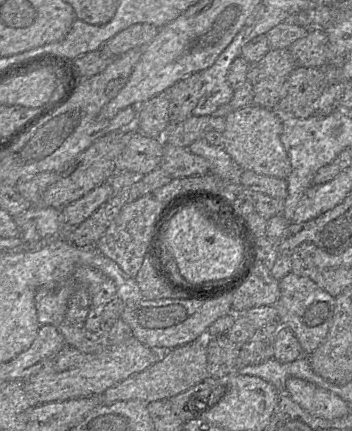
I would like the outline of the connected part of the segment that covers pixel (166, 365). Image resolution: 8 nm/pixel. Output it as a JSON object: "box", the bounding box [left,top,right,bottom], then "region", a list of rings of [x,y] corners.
{"box":[101,339,208,404],"region":[[[197,339],[167,351],[155,364],[108,388],[101,395],[101,401],[102,404],[128,400],[150,403],[162,399],[171,399],[197,385],[208,376],[207,352],[204,340]]]}

